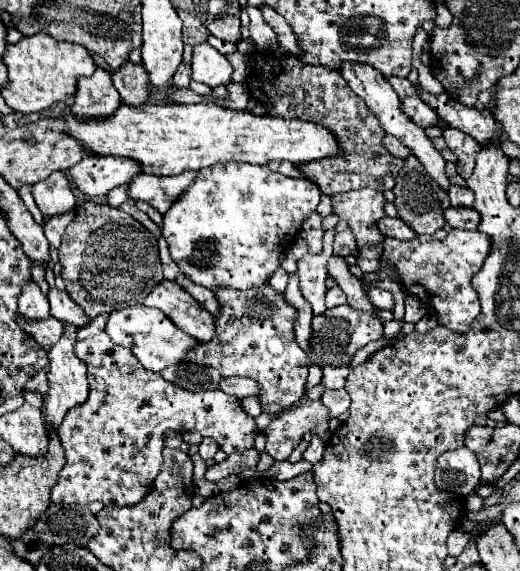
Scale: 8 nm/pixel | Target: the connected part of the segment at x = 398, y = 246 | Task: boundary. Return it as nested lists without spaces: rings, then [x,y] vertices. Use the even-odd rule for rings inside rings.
[[[449,229],[447,237],[441,241],[431,235],[421,235],[411,241],[387,237],[381,263],[391,263],[399,269],[397,281],[407,289],[407,293],[417,295],[429,309],[433,309],[441,325],[465,333],[473,317],[479,315],[479,301],[477,293],[471,289],[471,277],[481,269],[487,255],[489,237],[485,237],[485,233]]]

